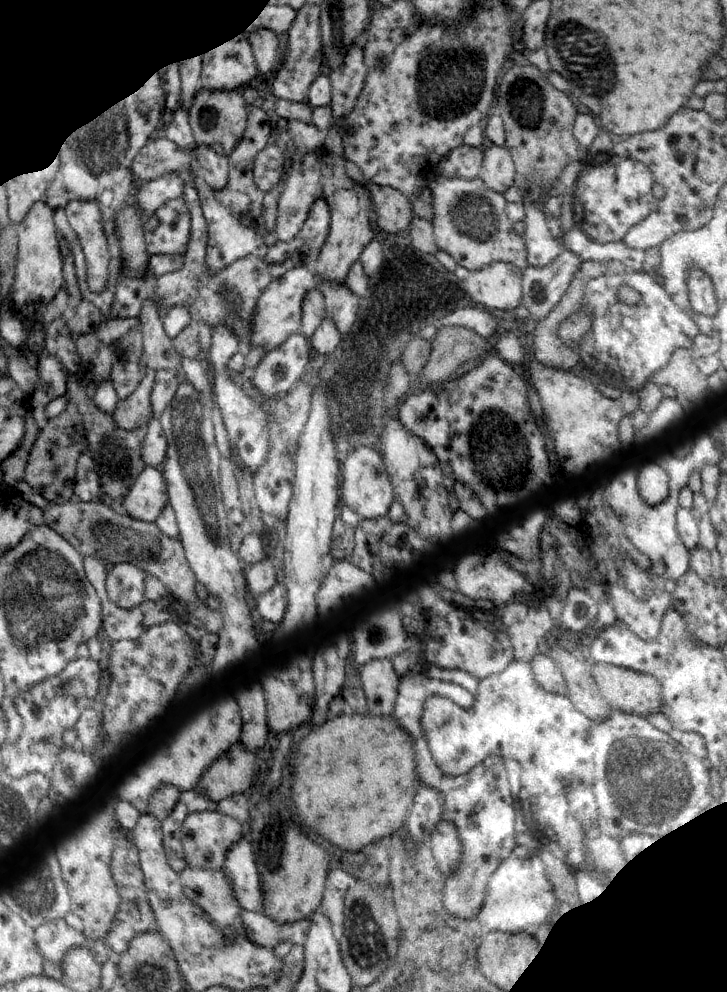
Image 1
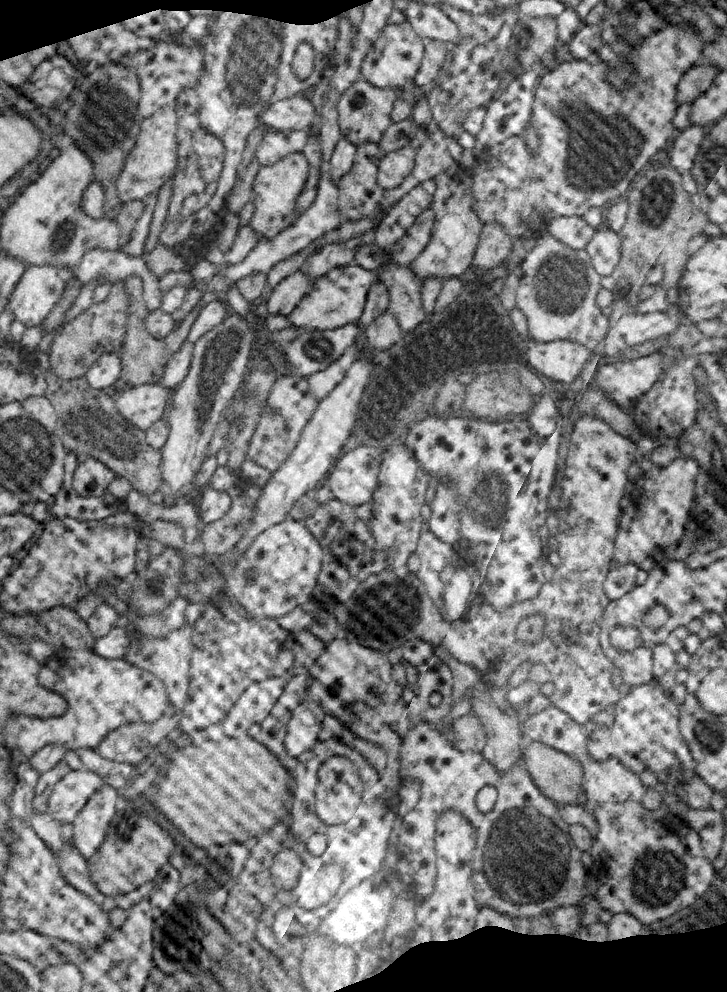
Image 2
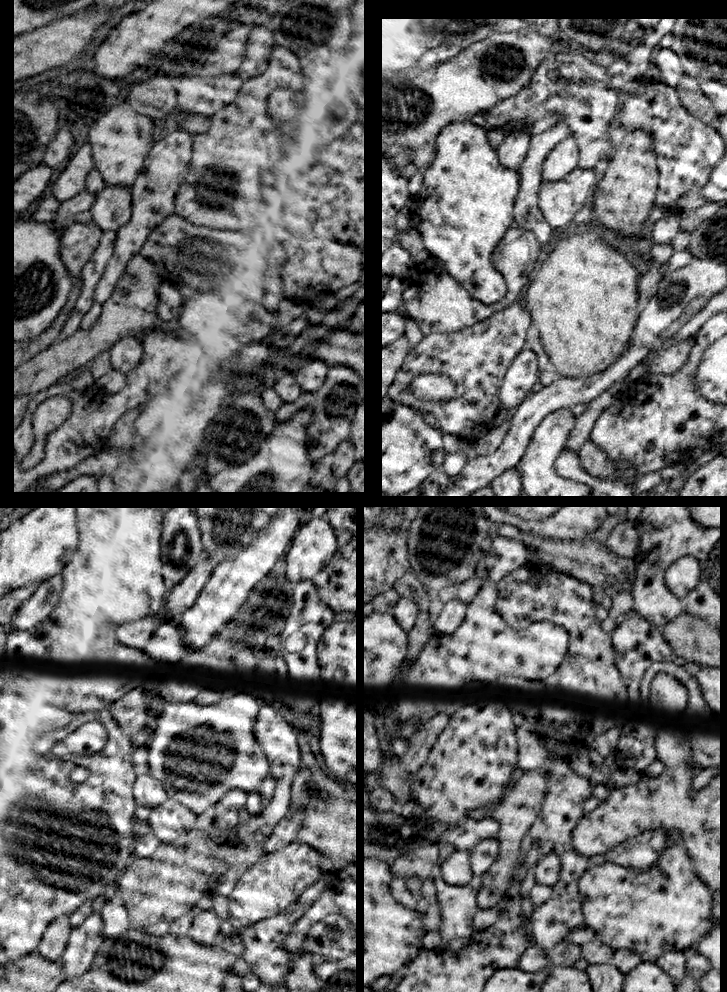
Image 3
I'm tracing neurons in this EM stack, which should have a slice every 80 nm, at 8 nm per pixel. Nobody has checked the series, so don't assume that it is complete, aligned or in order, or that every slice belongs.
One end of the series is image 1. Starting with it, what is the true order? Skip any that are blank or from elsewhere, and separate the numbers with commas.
1, 2, 3

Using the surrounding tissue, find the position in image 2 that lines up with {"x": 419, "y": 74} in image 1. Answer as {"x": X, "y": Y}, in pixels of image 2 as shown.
{"x": 569, "y": 140}

